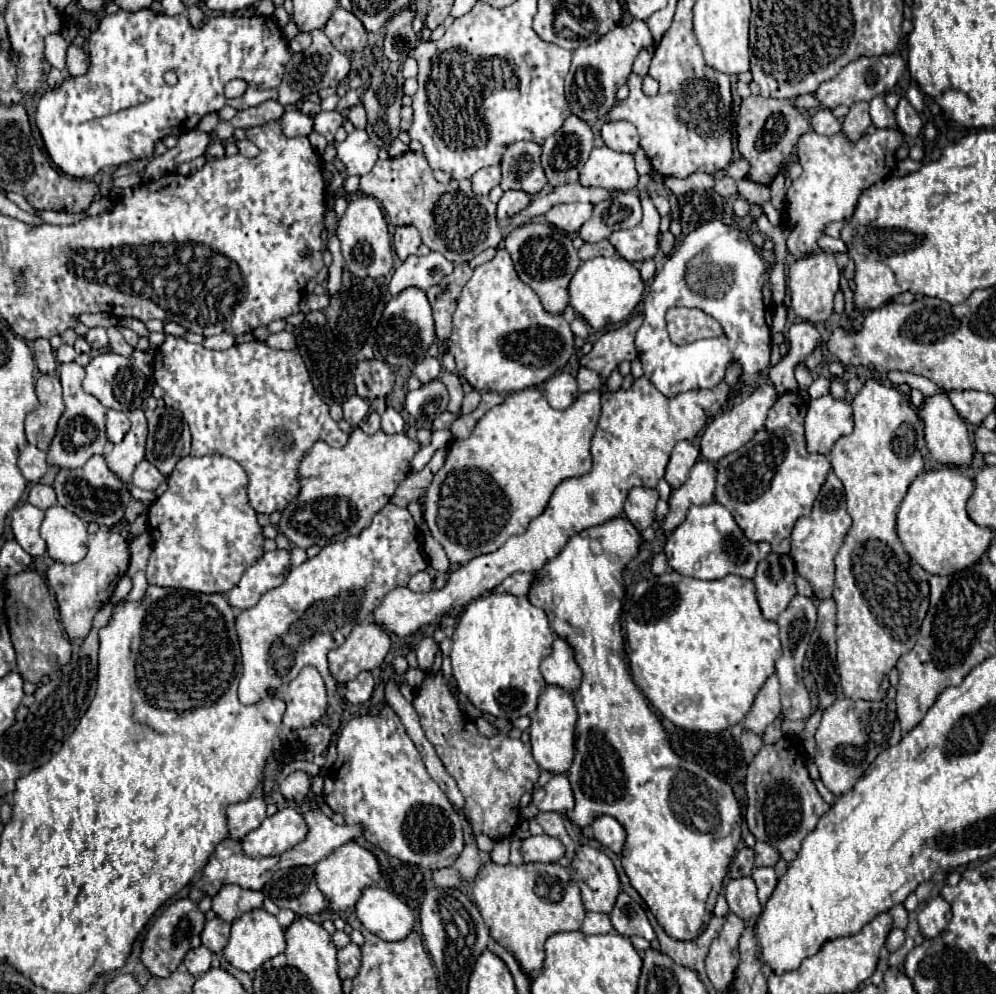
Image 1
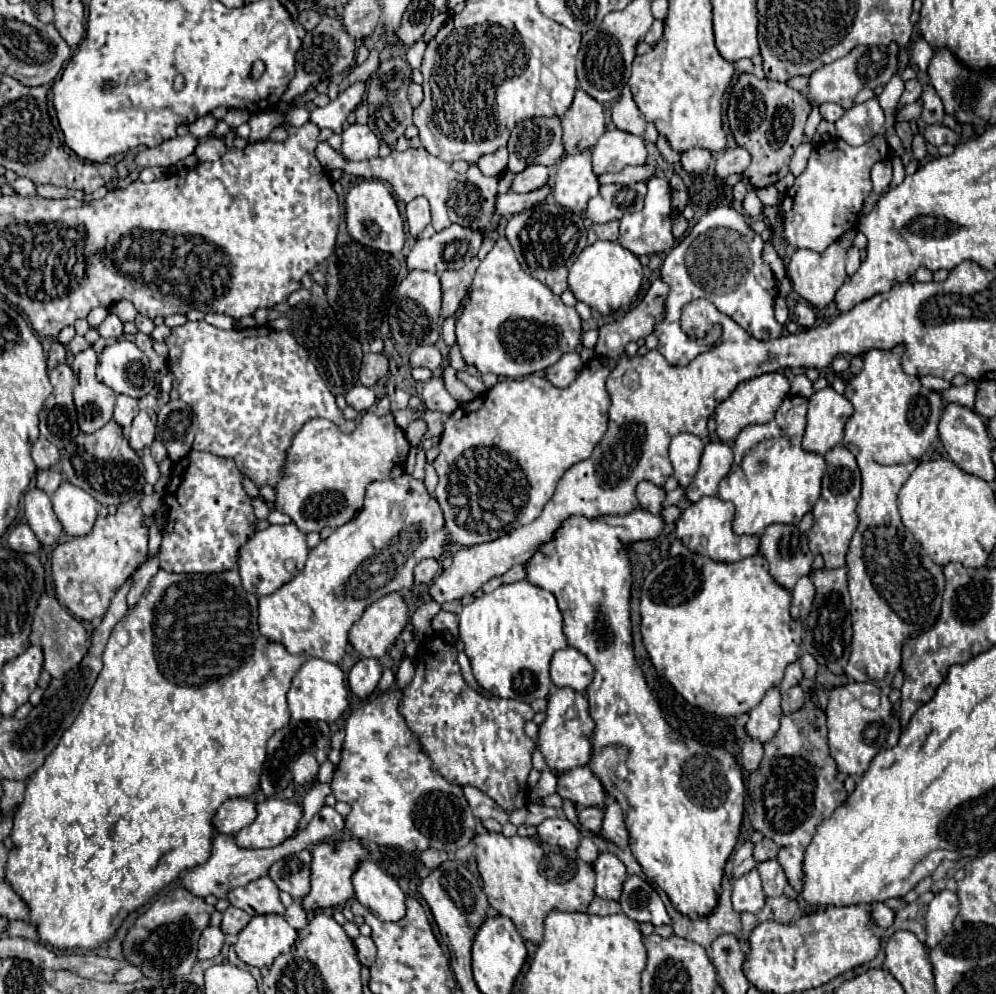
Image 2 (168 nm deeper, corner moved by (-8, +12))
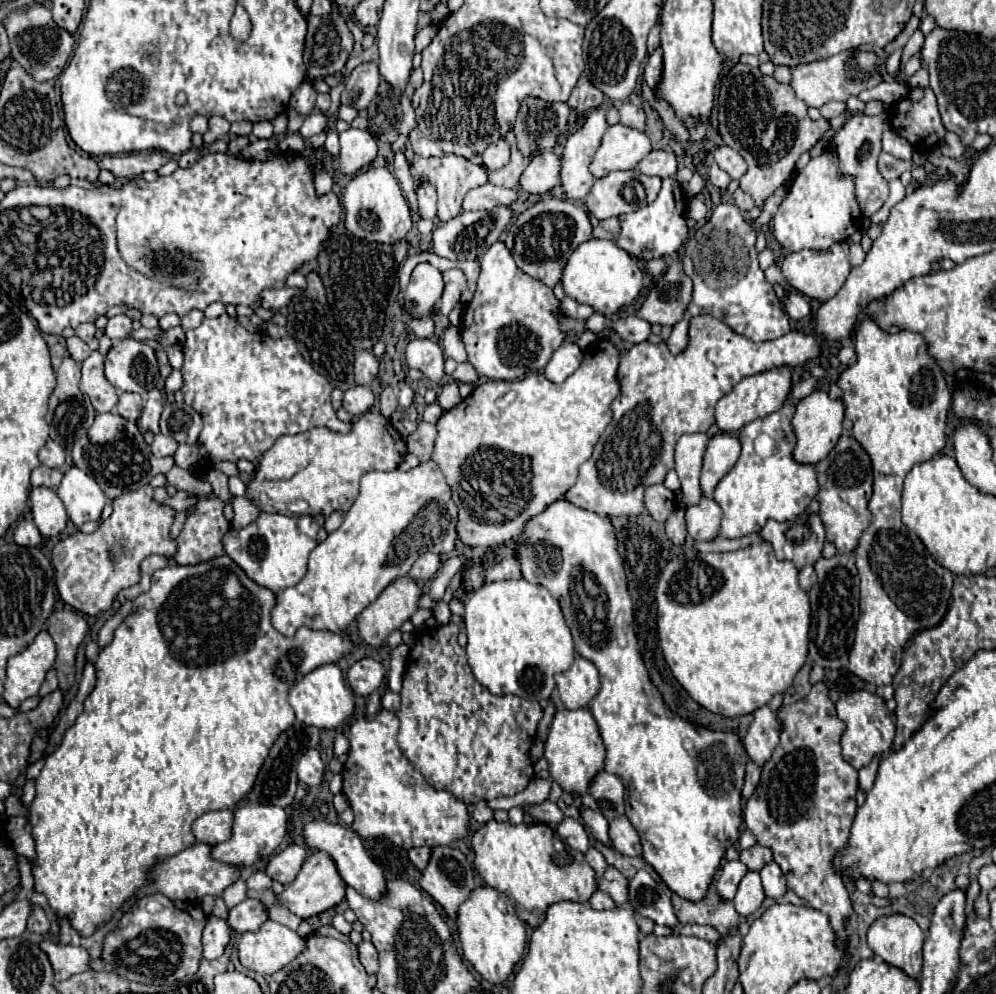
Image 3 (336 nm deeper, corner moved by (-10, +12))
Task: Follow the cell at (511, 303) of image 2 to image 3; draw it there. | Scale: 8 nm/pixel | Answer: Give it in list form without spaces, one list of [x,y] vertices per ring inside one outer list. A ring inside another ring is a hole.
[[[494,242],[480,258],[482,272],[478,290],[468,306],[462,340],[468,360],[480,376],[494,380],[524,378],[526,372],[540,372],[552,358],[554,350],[566,340],[560,322],[566,318],[560,300],[552,288],[524,274],[504,242]]]

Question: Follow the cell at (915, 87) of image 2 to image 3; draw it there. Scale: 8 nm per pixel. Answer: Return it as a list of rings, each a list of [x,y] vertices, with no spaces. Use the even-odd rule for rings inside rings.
[[[920,68],[914,76],[908,78],[908,86],[910,86],[910,90],[912,88],[926,88],[928,86],[928,70]]]

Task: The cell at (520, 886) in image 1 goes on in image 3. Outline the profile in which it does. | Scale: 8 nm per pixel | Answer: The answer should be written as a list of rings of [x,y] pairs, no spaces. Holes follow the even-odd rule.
[[[490,820],[472,836],[472,850],[476,854],[474,866],[482,882],[506,894],[514,902],[518,918],[532,928],[542,924],[550,904],[562,900],[586,904],[598,890],[596,872],[588,866],[584,854],[566,846],[546,824],[512,826]]]

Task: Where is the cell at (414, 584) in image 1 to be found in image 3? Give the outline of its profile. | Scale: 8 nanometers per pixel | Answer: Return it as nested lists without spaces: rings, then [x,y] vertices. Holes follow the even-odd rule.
[[[422,554],[416,562],[414,562],[414,566],[412,566],[412,570],[410,570],[410,578],[412,580],[428,580],[428,578],[432,578],[436,572],[438,572],[438,568],[440,568],[440,556],[436,556],[436,554]]]

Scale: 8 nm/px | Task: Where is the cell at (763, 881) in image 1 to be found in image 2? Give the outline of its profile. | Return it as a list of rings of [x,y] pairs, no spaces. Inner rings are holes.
[[[778,860],[760,862],[756,866],[756,870],[760,872],[766,896],[782,896],[784,894],[784,888],[786,888],[788,880],[786,880],[786,874],[784,874],[782,866],[778,864]]]

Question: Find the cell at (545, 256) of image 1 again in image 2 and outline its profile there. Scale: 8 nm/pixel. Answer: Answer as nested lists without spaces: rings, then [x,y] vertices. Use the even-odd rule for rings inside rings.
[[[552,202],[536,204],[534,208],[512,216],[506,224],[506,238],[512,244],[522,270],[544,282],[556,296],[568,290],[568,270],[588,244],[582,218]]]

